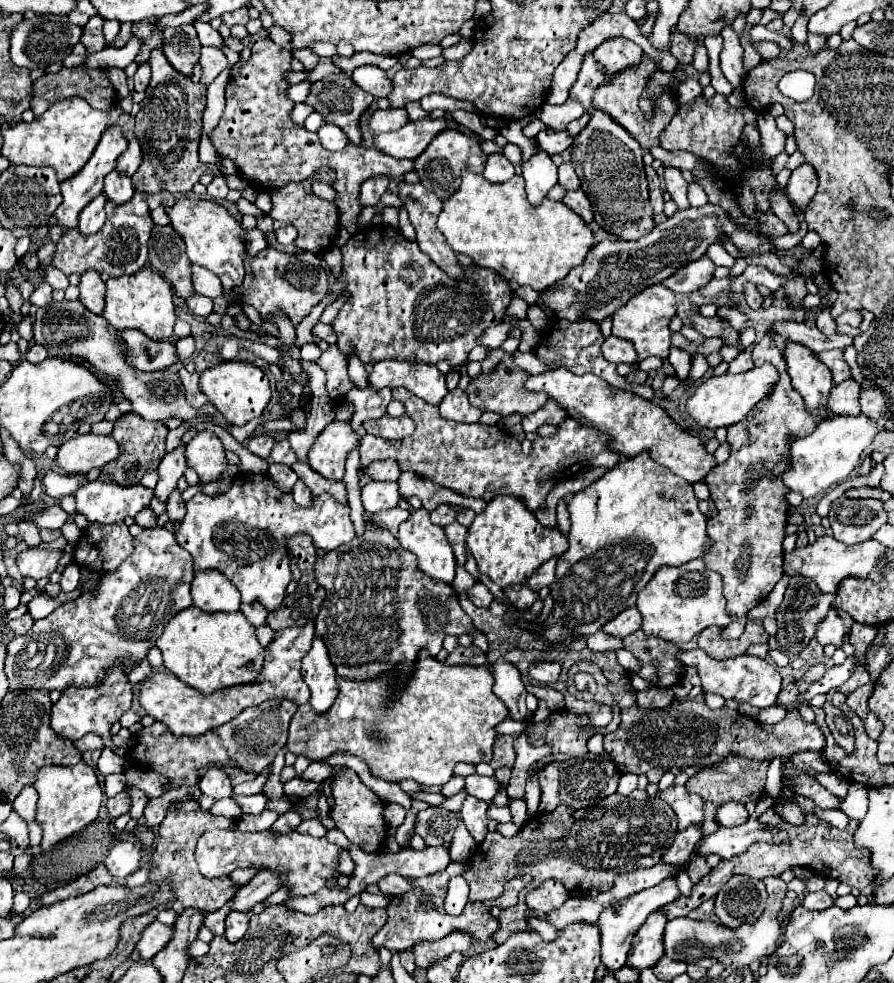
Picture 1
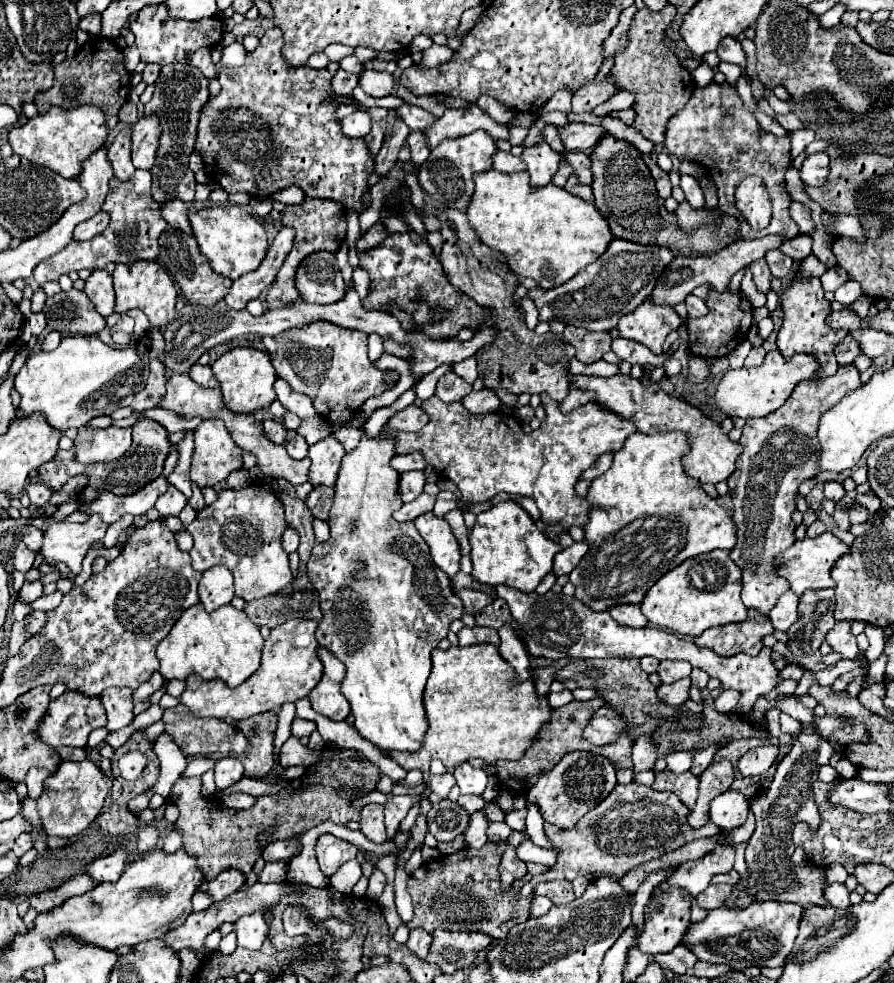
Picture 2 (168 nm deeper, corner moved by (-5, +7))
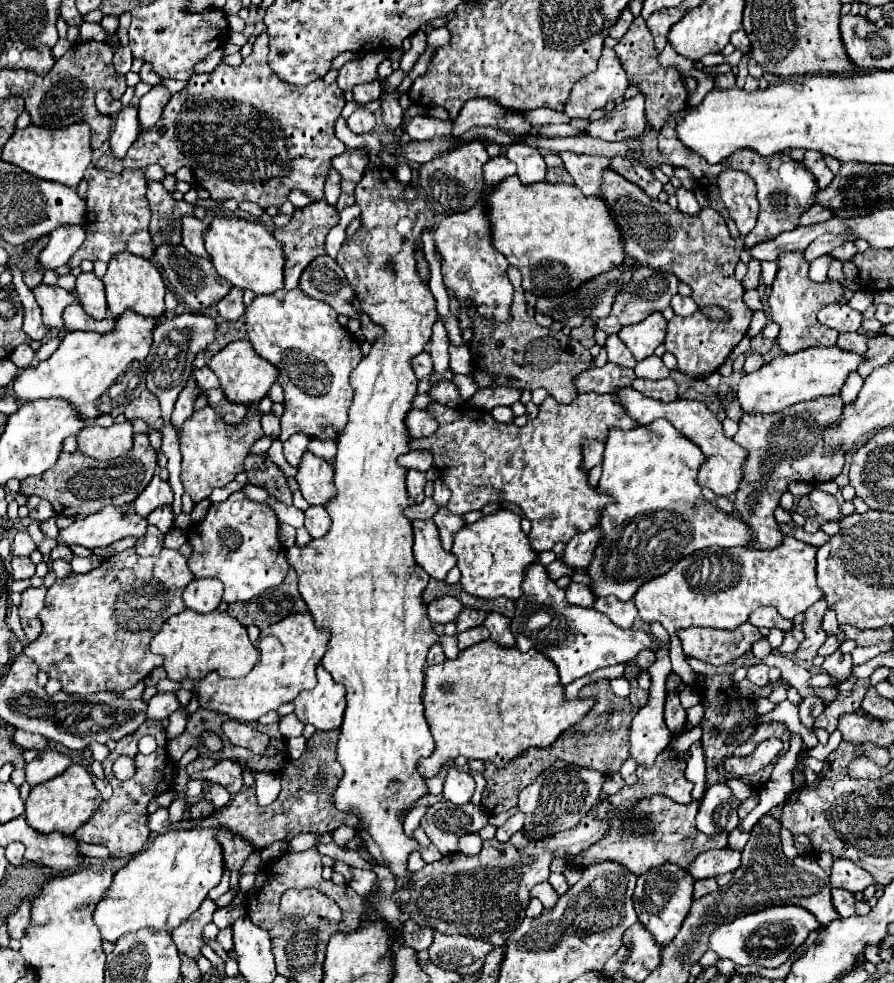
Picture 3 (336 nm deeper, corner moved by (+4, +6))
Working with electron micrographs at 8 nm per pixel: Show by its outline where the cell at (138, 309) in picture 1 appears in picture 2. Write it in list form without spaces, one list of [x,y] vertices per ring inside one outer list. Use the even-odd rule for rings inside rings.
[[[139,260],[135,264],[117,264],[113,272],[113,286],[115,286],[115,312],[123,314],[131,308],[139,308],[147,314],[151,326],[165,328],[175,320],[175,302],[177,302],[177,290],[169,274],[161,268],[155,260]]]

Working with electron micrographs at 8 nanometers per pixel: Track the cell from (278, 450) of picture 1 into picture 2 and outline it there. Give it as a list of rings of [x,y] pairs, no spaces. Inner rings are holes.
[[[297,436],[297,438],[293,438],[291,442],[287,442],[285,444],[285,448],[287,448],[287,452],[289,452],[289,456],[291,458],[295,458],[295,460],[301,460],[301,458],[307,458],[307,442],[305,442],[305,438],[303,436]]]

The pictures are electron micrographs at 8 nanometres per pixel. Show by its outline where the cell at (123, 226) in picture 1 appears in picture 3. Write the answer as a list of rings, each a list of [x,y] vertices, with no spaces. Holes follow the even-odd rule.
[[[90,169],[88,177],[88,221],[86,221],[86,243],[80,247],[68,265],[76,267],[82,259],[90,261],[110,261],[116,253],[130,249],[130,253],[150,259],[154,255],[154,241],[148,233],[150,207],[146,201],[146,177],[144,171],[124,169],[122,173],[110,173],[106,169]]]

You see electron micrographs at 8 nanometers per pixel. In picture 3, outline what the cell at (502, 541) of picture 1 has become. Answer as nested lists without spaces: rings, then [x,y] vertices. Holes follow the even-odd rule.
[[[498,509],[472,525],[464,525],[454,537],[452,553],[458,557],[456,565],[462,571],[462,589],[484,599],[496,599],[500,595],[518,599],[522,595],[520,583],[524,571],[538,561],[538,553],[532,549],[528,535],[520,529],[520,515],[508,509]]]

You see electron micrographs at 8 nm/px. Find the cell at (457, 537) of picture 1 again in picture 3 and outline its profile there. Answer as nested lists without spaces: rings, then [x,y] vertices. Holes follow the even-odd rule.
[[[440,507],[432,519],[434,519],[436,527],[440,529],[442,547],[446,551],[450,551],[452,549],[452,543],[454,543],[454,535],[464,527],[464,519],[460,515],[450,513],[446,507]]]

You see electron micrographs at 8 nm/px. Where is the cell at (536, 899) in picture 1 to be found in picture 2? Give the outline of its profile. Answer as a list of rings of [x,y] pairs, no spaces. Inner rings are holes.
[[[553,880],[553,882],[537,884],[535,894],[537,896],[547,896],[553,904],[567,904],[575,898],[571,882],[567,882],[567,880]]]

